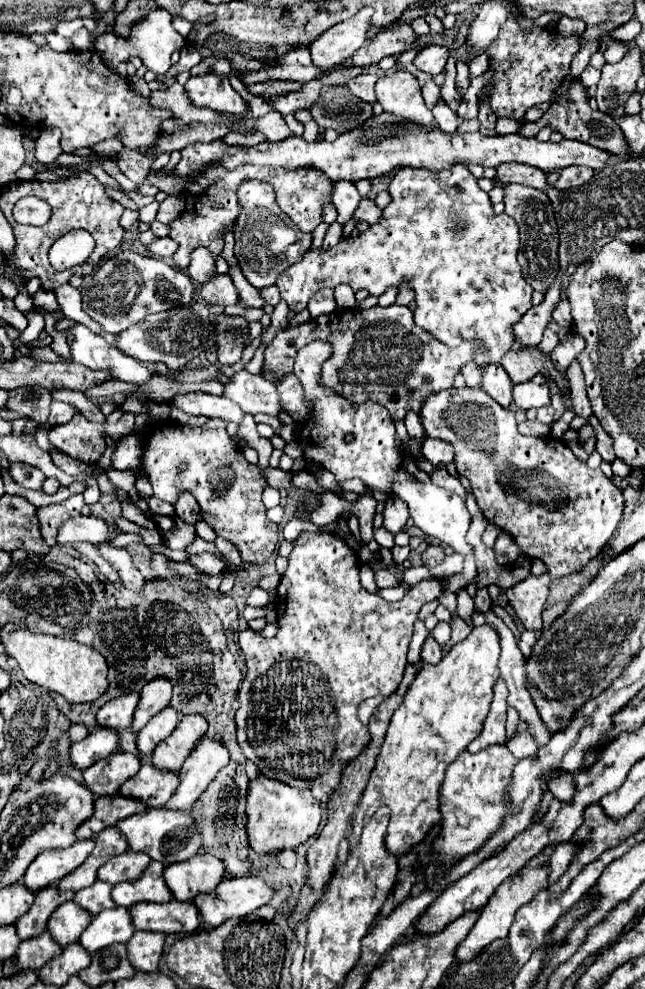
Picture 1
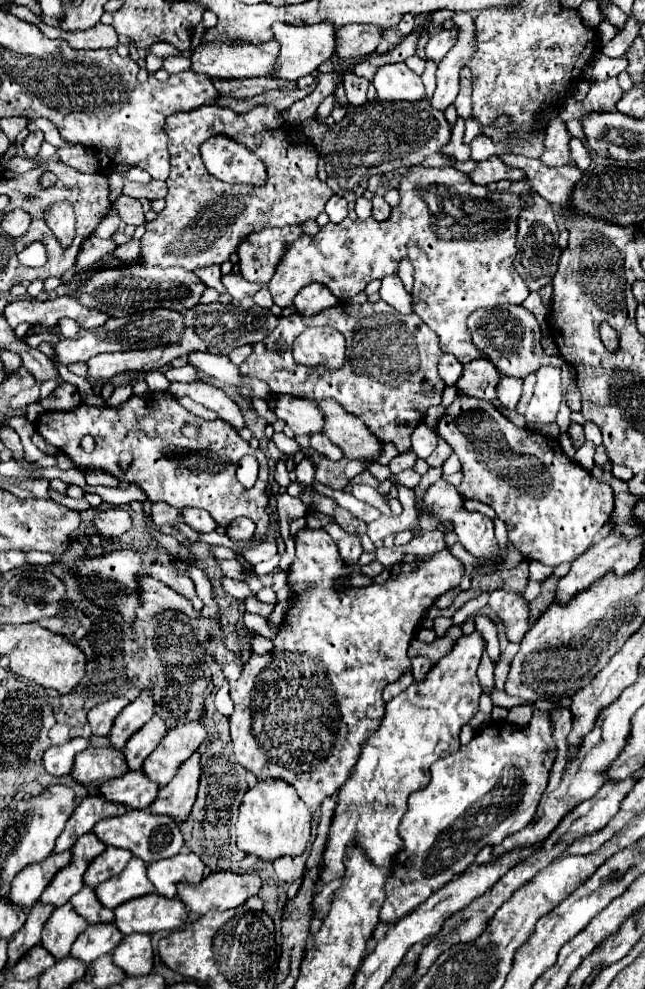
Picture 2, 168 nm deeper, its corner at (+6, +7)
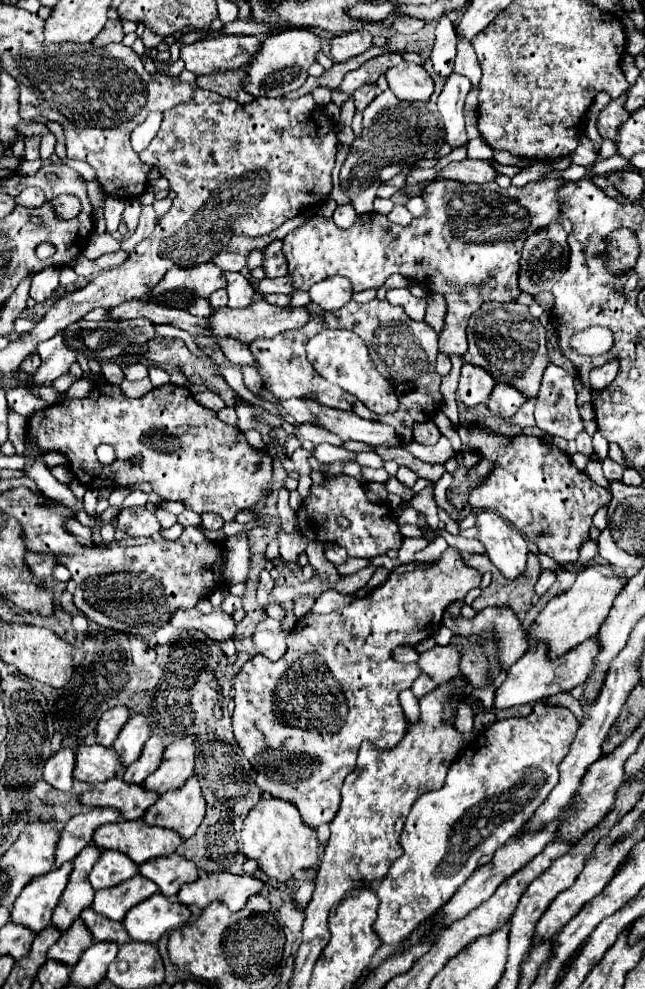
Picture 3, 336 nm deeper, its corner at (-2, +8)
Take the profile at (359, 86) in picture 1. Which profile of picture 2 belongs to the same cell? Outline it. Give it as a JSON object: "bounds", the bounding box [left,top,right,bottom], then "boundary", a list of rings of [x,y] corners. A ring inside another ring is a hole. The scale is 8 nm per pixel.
{"bounds":[343,73,369,105],"boundary":[[[345,73],[343,87],[347,91],[347,99],[349,99],[351,105],[363,105],[367,101],[369,81],[365,77],[357,77],[353,73]]]}

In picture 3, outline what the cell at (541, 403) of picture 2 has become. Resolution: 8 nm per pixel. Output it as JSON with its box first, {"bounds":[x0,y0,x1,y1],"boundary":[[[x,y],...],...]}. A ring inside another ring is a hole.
{"bounds":[535,364,583,440],"boundary":[[[549,364],[535,402],[535,422],[553,436],[573,440],[583,422],[575,404],[573,378],[559,366]]]}

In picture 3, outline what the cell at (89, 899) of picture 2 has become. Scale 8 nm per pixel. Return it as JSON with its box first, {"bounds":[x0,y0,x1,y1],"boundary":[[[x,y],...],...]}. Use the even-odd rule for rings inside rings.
{"bounds":[81,908,129,944],"boundary":[[[85,908],[81,912],[81,920],[87,924],[87,928],[93,934],[93,940],[115,940],[117,944],[123,944],[129,940],[127,930],[123,928],[121,922],[109,920],[107,916],[101,916],[99,912],[95,914],[93,908]]]}

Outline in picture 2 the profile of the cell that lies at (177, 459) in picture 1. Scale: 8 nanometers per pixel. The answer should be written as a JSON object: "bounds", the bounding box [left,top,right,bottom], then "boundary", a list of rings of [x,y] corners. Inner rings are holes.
{"bounds":[35,391,271,535],"boundary":[[[147,391],[143,395],[131,395],[119,407],[93,407],[77,405],[71,411],[45,411],[35,421],[37,433],[61,453],[65,453],[81,471],[105,471],[119,481],[139,485],[151,503],[165,501],[171,507],[199,507],[209,511],[217,525],[225,525],[219,519],[225,515],[245,515],[257,525],[257,535],[265,535],[271,519],[267,513],[267,477],[269,467],[261,459],[259,479],[251,489],[245,489],[235,477],[235,463],[251,451],[249,443],[243,441],[237,431],[217,419],[203,421],[201,417],[187,411],[169,391]],[[185,425],[195,425],[199,437],[187,439],[183,435]],[[91,435],[95,441],[93,453],[85,453],[81,439]],[[117,451],[131,451],[135,461],[127,471],[117,467]]]}

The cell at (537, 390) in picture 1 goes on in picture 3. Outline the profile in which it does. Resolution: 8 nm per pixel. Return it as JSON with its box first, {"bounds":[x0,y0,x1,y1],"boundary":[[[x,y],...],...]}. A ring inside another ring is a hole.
{"bounds":[487,382,527,420],"boundary":[[[497,382],[495,388],[493,388],[493,394],[487,400],[487,404],[495,414],[509,420],[519,410],[519,406],[523,406],[525,400],[527,398],[523,398],[523,394],[517,388],[513,388],[511,384]]]}

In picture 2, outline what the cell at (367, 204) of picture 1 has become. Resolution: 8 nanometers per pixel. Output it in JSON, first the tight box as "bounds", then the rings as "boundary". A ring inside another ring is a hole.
{"bounds":[373,197,391,221],"boundary":[[[373,197],[373,217],[377,221],[385,221],[391,215],[391,207],[387,205],[387,201],[383,197]]]}

